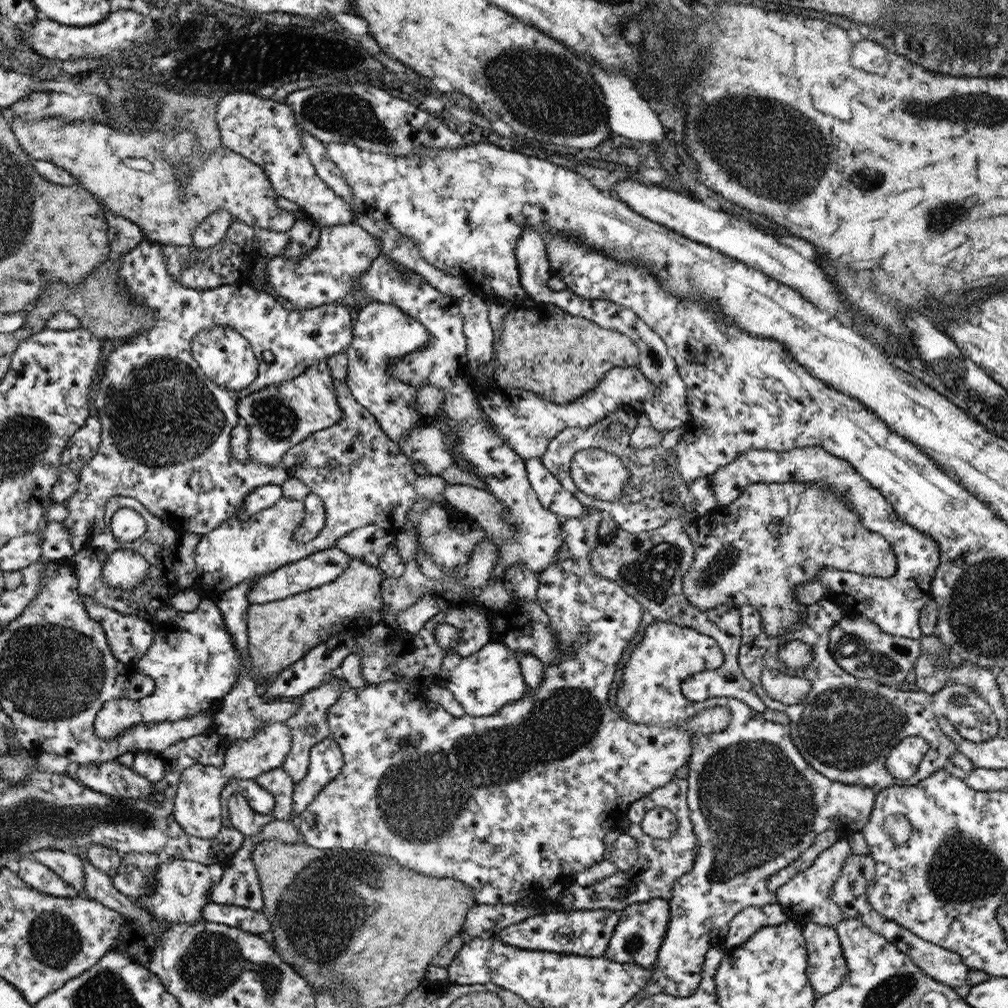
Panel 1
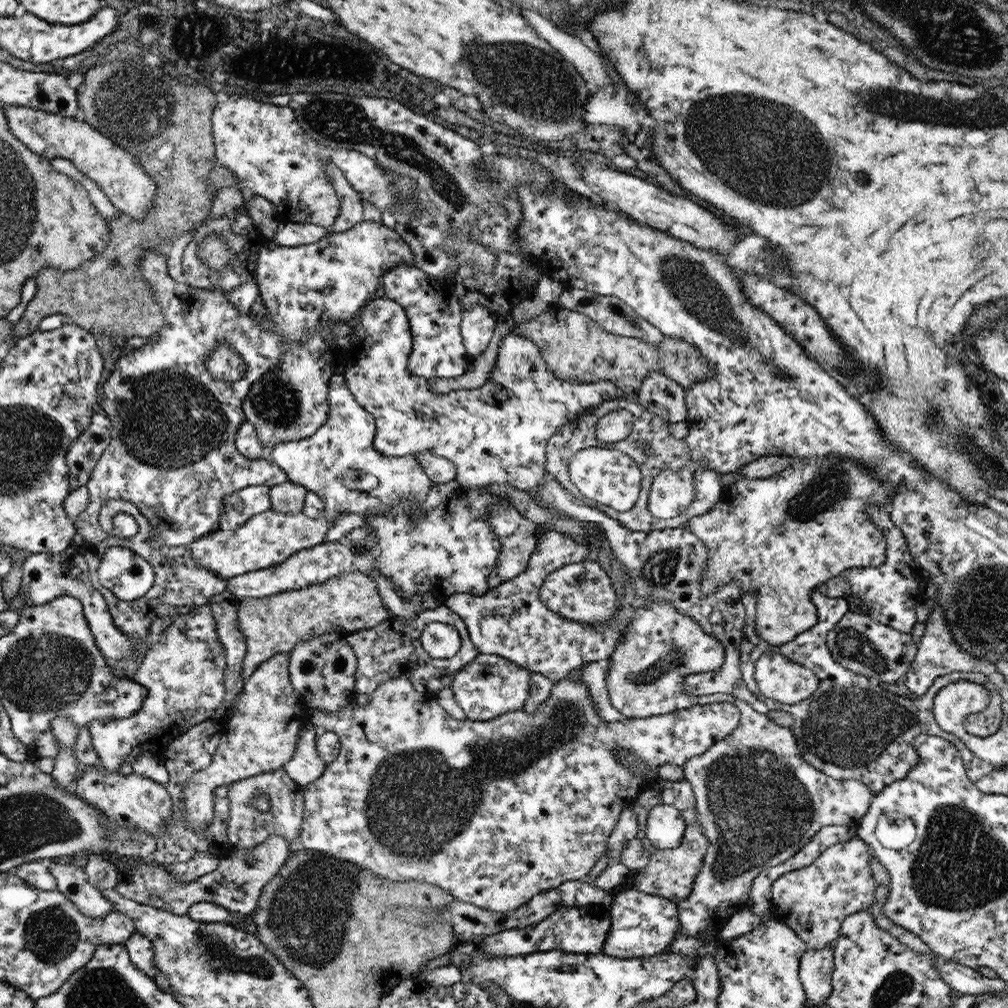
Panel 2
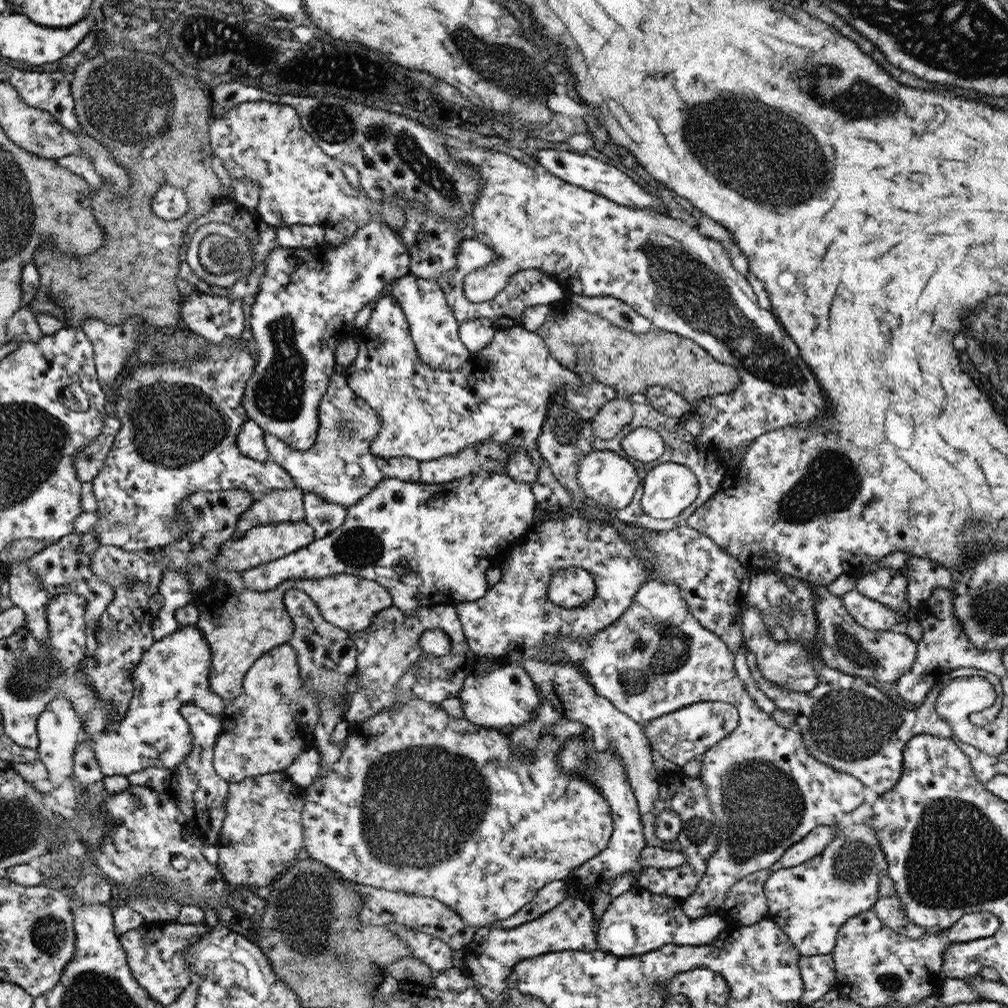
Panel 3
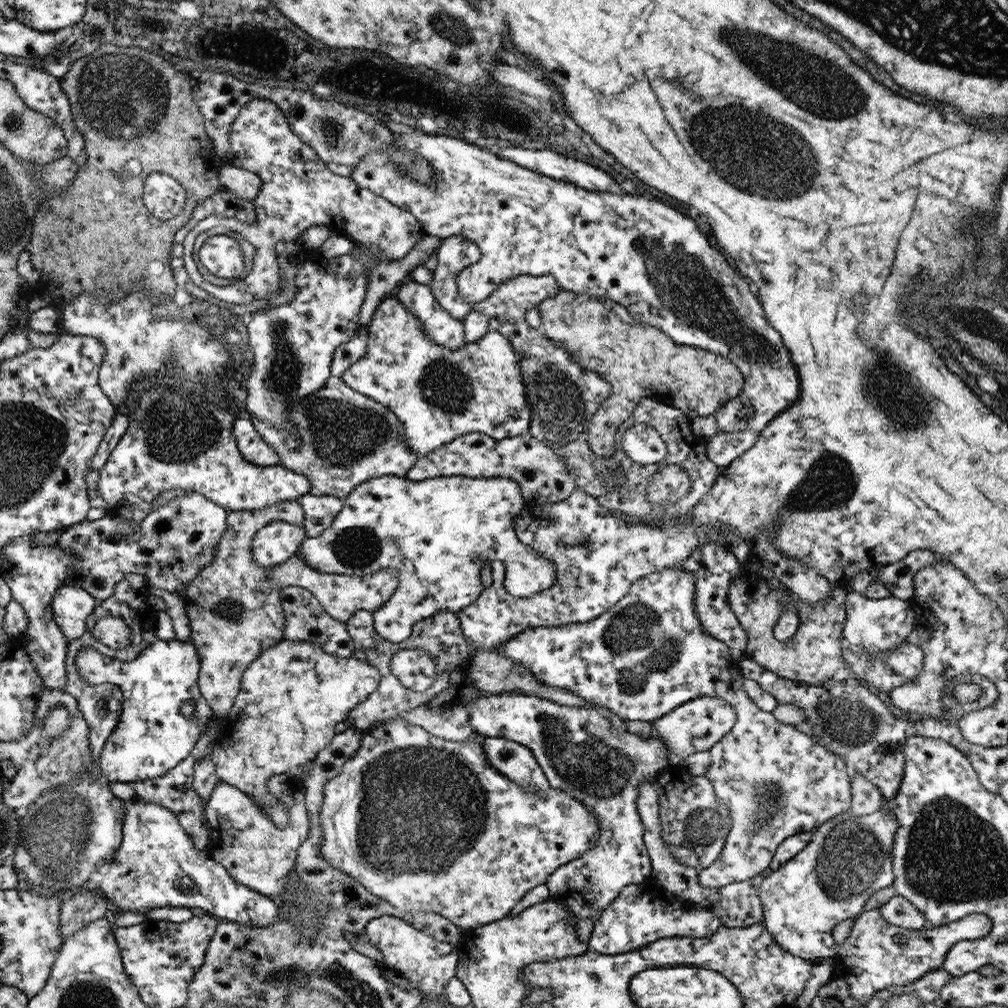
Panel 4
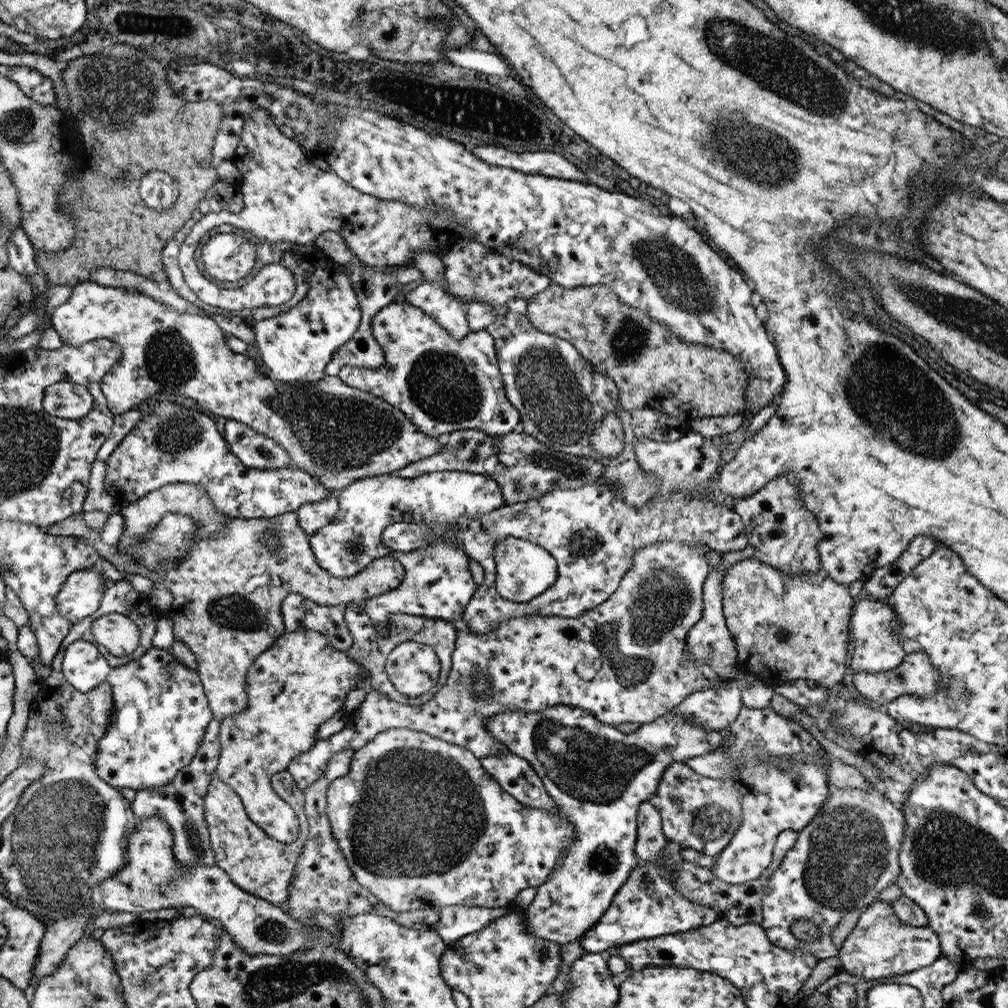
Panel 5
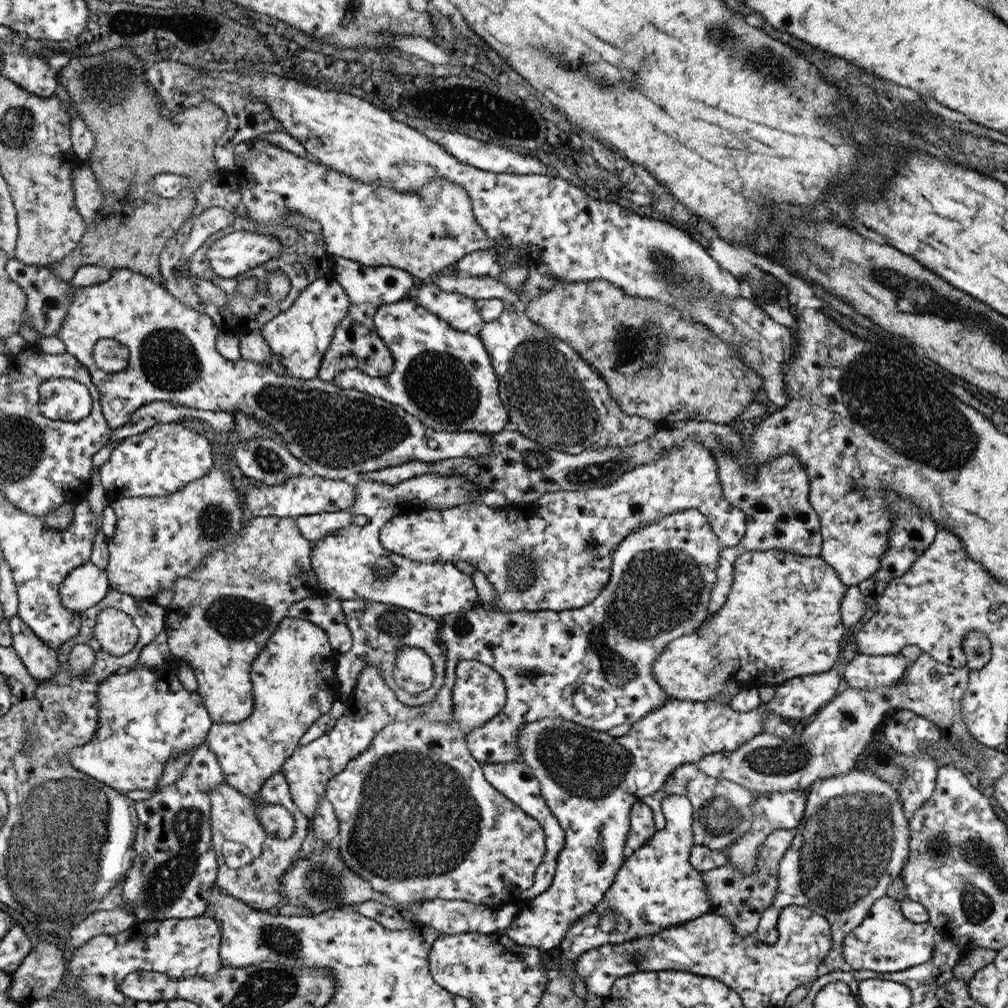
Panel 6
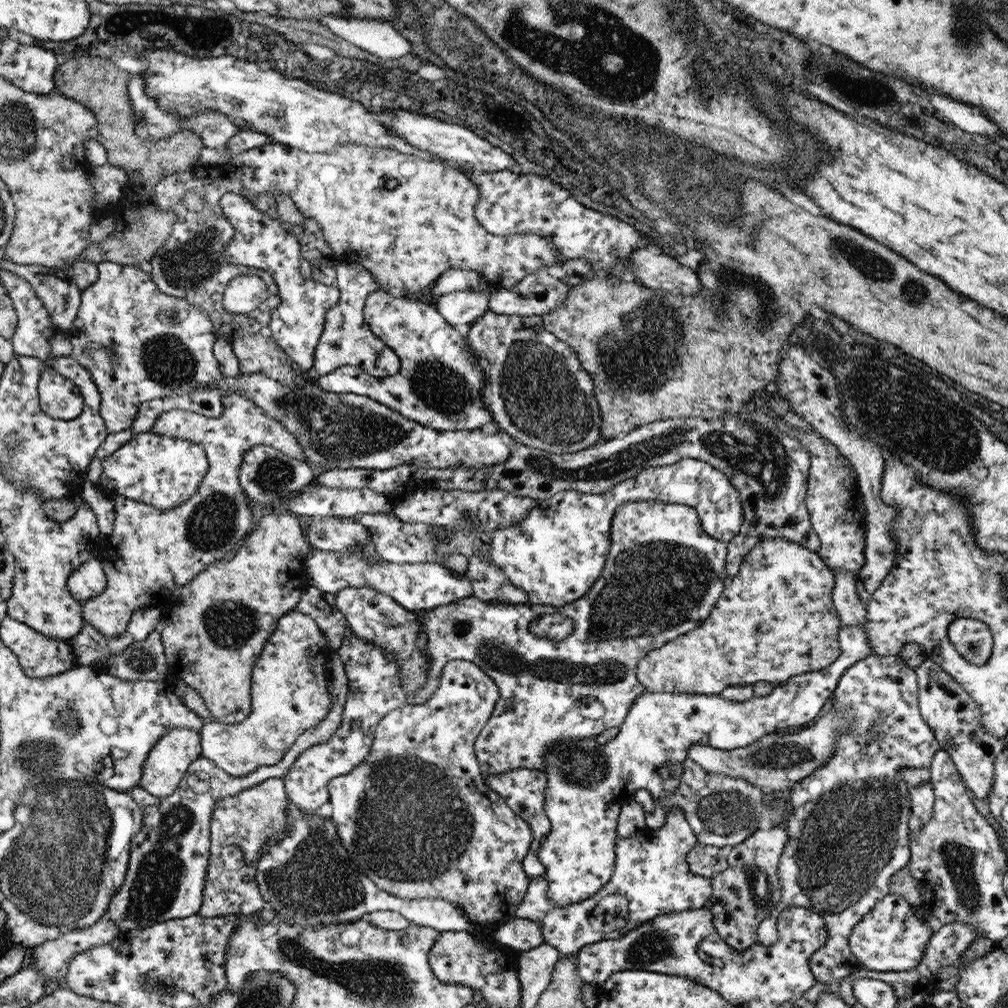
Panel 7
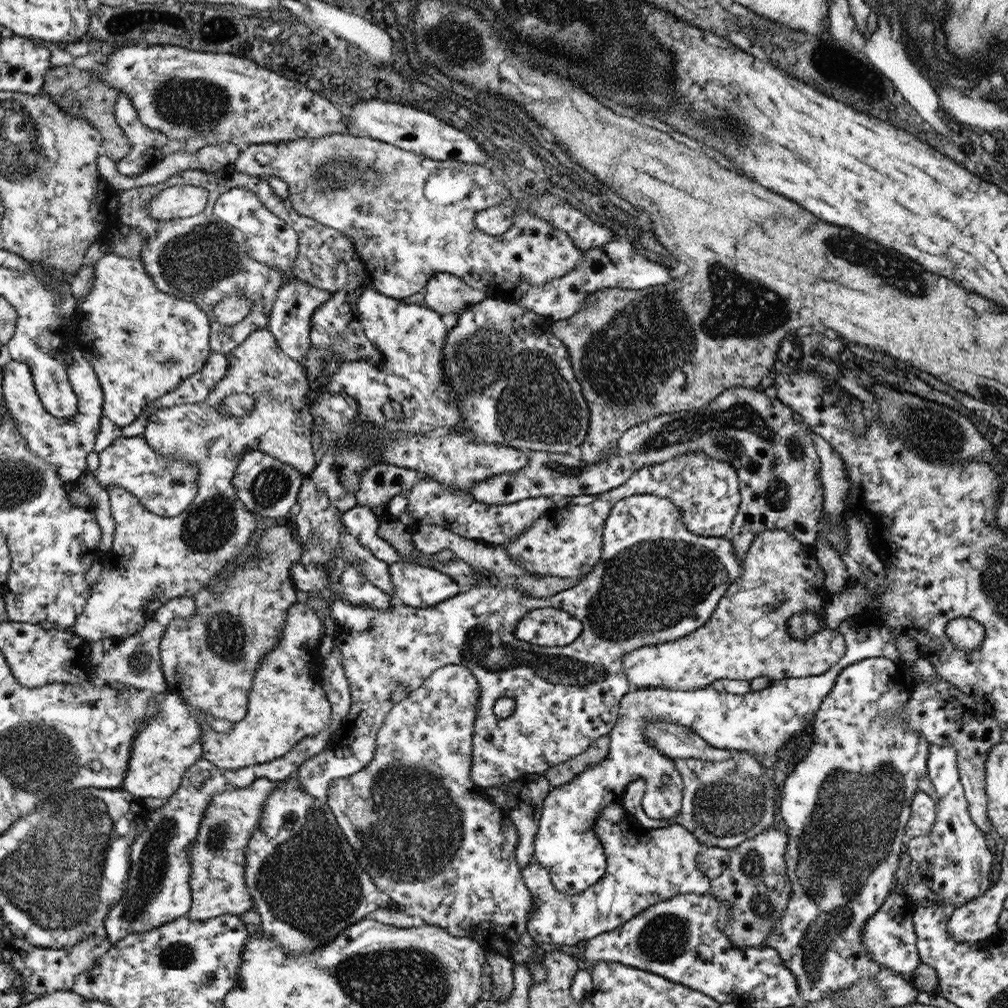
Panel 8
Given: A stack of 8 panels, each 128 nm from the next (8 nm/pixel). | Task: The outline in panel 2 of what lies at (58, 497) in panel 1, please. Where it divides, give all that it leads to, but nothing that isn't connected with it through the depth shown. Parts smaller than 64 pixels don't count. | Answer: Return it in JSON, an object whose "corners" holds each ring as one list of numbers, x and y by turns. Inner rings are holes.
{"corners":[[97,412,91,416,91,424,87,429,71,441,65,452,69,493,85,485,91,469,109,444,109,430,109,420,101,412]]}

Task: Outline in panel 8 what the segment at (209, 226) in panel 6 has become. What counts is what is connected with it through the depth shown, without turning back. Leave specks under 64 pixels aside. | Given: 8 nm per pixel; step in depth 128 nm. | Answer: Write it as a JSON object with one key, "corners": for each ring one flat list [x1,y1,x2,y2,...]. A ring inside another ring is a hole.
{"corners":[[348,133,327,134,317,140,299,138,279,143,250,144,240,151,232,166,237,173,260,179,275,176,283,180,287,187,288,205,297,216,313,219,345,236,363,264,367,287,392,299,400,300,415,294,433,274,441,272,456,276,465,285,480,290,485,298,517,302,529,285,543,285,581,263,583,252,573,246,565,232,552,228,549,222,529,214,521,206,515,206,515,218,507,232,489,236,479,231,473,224,475,213,497,203,501,205,505,199,511,201,511,194,503,185,492,181,487,168,476,165,453,160,437,161,363,134],[441,163,447,164,449,170,463,166,465,172,473,174,473,188,459,196,459,210,425,210,425,180,431,172,441,172]]}

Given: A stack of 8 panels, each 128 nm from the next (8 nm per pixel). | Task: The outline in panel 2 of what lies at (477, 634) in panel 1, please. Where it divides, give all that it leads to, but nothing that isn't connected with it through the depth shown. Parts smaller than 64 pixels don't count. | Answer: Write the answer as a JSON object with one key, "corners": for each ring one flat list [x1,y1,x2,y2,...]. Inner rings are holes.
{"corners":[[441,604,435,610,421,610,411,622,405,622,397,616,389,615,382,624,365,631,348,634,345,638,347,646,351,648,356,658,356,667,353,671,353,699,359,705,369,701,369,695,387,679,395,677,406,678,415,691,425,696,433,696,438,690,449,687,453,673,459,671,463,665,471,662,477,656,477,649,469,639,468,631,459,615,451,612,447,606],[430,622,451,624,461,638,461,648,449,660,437,659,439,664,435,668,427,668,425,652,415,652,415,636,420,636,423,628]]}

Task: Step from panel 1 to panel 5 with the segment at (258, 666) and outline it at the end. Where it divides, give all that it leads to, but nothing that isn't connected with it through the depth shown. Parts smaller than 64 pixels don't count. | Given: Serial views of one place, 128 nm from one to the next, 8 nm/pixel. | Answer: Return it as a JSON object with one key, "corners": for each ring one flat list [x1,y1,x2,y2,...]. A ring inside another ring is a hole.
{"corners":[[295,511,279,514,272,517,239,518,227,517,223,527,217,531,211,539,197,541,190,553,180,563,169,568,163,575,163,584,173,598,170,609,176,612,171,616,173,622,173,640,184,643,194,654,197,664,197,674,202,683,202,690,209,702,213,718,219,723,247,705,245,690,245,675,250,670,251,663,273,646,275,640,283,636,285,624,281,624,279,614,279,602,289,595,289,592,269,592,267,588,245,588,247,580,253,576,267,574,267,588,275,586,269,576,277,576,281,582,281,588,285,590,299,590,293,592,300,594,311,602,325,606,340,606,351,604,361,605,363,600,385,594,397,588,404,577,404,570,398,560,393,557,383,556,375,559,373,563,359,571,358,574,349,575,347,578,335,578,323,569,314,559,314,552,310,548,309,536,298,525,298,516],[272,530,277,533,279,546,275,551,263,544,263,533]]}

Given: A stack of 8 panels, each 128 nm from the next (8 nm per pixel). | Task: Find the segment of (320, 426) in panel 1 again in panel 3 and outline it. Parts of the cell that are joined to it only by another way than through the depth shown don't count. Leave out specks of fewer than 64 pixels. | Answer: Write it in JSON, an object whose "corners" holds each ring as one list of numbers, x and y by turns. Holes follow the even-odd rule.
{"corners":[[369,221,369,223,363,225,363,227,357,227,351,237,345,238,345,241,341,241,341,243,335,245,335,247,321,242,319,246,315,246,313,249,276,247,269,251,267,258,262,262,264,271,261,277,259,277,259,291,255,294,254,302,249,311,249,328,255,340,259,359,244,389,245,393,242,407,245,409,246,419,250,419,254,421,255,424,261,426,264,434,276,436,279,440,285,441,289,447,297,451,306,452,314,443,315,435,318,432,319,401,322,400,327,389,327,384,330,383,330,376,335,373,334,354,337,344,339,344,341,340,345,340,345,332,351,332,351,324,354,324,353,318,355,318,357,312,361,311,361,306,365,307,365,304,367,304,369,300,378,297,381,288,383,288,389,280,399,278,408,272,409,260,407,247,403,245,398,235,389,229,389,225,377,221]]}

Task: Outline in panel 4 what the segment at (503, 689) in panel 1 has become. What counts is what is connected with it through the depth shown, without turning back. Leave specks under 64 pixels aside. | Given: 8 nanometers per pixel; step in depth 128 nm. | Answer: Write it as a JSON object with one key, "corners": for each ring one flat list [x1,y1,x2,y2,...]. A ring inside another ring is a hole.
{"corners":[[483,691,479,697,475,695,475,697,471,699,471,703,467,705,467,716,469,724,471,724,471,728,475,730,475,733,479,737,503,737,531,749,531,753,533,753,533,757,535,757,537,765,541,767,543,776,547,779,550,788,559,789,563,791,563,793,567,793,567,795,573,797,573,799,581,801,581,803,583,803,583,805,585,805,585,807,587,807,587,809,595,815,595,819,597,819,597,823,599,823,600,836,598,844,594,848,591,848,591,851,588,851,586,854,580,856,579,859,571,860,571,863,563,864,563,867,557,868,549,876,549,879,546,880,545,885,547,885,547,889,549,889,550,893,550,896,548,897,549,902,564,904,564,908,566,908,566,910,568,910,568,912,575,917,575,922,577,922,578,919,583,919,585,917,595,919,600,911,603,908,606,908,619,895,619,892,621,892,623,887,626,887,628,884,639,884,643,882,643,880,651,877,652,871,647,850,645,849,642,840,643,827,638,815,636,800,639,792,639,783,641,783,641,781,649,781,649,783,654,782,656,776,670,764,669,758,667,758,669,752,667,752,665,744,659,740,659,736,657,736,656,733,653,732,649,738,639,738,639,736,635,736,626,730,621,732,621,730,613,728,610,722,607,722,607,719,603,718,593,709,567,708,567,706,559,706,559,704,555,704,555,702,549,702,548,700,540,699,527,693,517,693,517,691,497,691,497,693,488,693]]}

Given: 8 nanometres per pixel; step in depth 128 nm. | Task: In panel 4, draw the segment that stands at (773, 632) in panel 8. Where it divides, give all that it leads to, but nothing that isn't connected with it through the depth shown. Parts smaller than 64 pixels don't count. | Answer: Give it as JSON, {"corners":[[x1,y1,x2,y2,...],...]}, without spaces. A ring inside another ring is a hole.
{"corners":[[748,563,741,564,739,576,727,590,727,603,729,609,741,629,745,633,747,656,757,656,757,652,763,654,764,670,771,670,772,674,780,679,789,679,797,683,818,685,827,679,835,676,836,670,843,667,845,662,841,658,841,648,839,640,842,636,842,626,845,620,845,595,847,593,844,584,833,584,829,588,829,600,821,606,809,606,803,604,799,598,795,598,792,593,777,592,769,590,763,582,761,576,755,574,747,567],[787,605,793,605,799,613,799,626,787,642,777,641,772,635,772,628,781,609]]}

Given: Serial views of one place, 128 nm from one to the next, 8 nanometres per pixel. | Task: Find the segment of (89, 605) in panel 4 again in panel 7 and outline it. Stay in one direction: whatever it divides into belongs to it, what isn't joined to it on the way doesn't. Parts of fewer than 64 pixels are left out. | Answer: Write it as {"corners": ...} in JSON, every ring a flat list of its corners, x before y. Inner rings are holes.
{"corners":[[96,558,79,565,67,579,67,592,81,605,99,596,106,588,106,575,102,563]]}

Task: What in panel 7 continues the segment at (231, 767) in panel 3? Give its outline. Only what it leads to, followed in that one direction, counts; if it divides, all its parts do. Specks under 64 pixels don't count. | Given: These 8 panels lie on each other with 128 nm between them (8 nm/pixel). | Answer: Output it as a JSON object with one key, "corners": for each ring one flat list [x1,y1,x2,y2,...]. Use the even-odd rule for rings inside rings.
{"corners":[[295,607,277,621,274,632,266,640,262,654,250,674,250,714,241,722,223,724,217,721,206,723,200,729,202,752,200,756,214,761,223,772,231,776,247,775,263,766,273,766,293,746,303,731,317,725,329,712,330,696,327,691,327,662,333,650,327,644,325,634,317,622]]}

